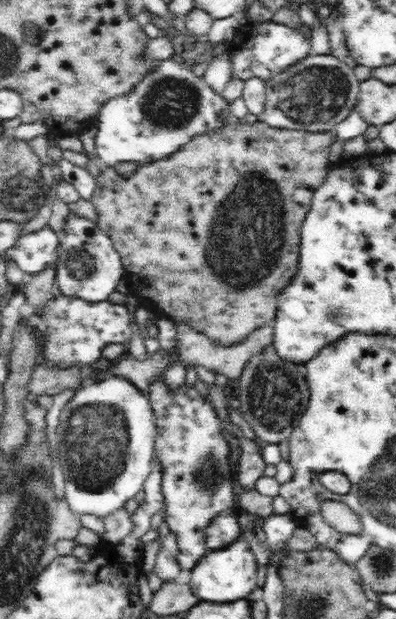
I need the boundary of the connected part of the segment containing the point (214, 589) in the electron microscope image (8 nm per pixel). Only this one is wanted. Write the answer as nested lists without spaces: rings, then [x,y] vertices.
[[[241,527],[231,542],[223,544],[222,547],[207,550],[186,576],[190,581],[191,589],[199,595],[199,600],[232,601],[247,597],[257,588],[259,566],[255,558],[255,550]]]

